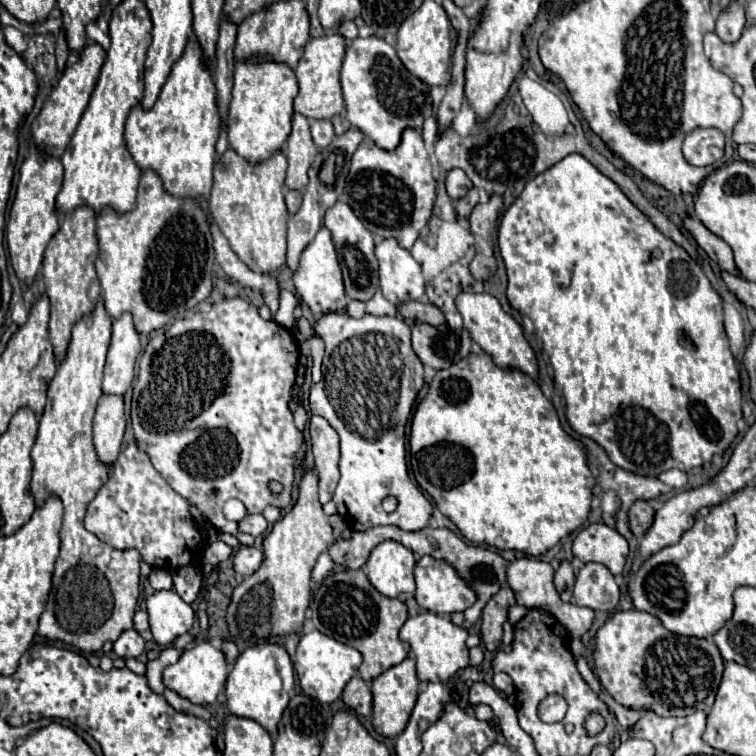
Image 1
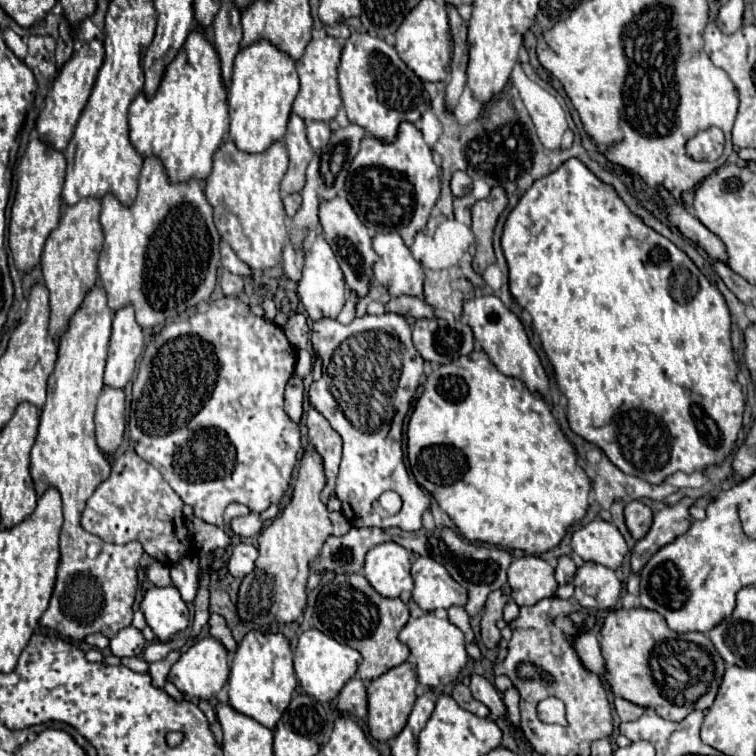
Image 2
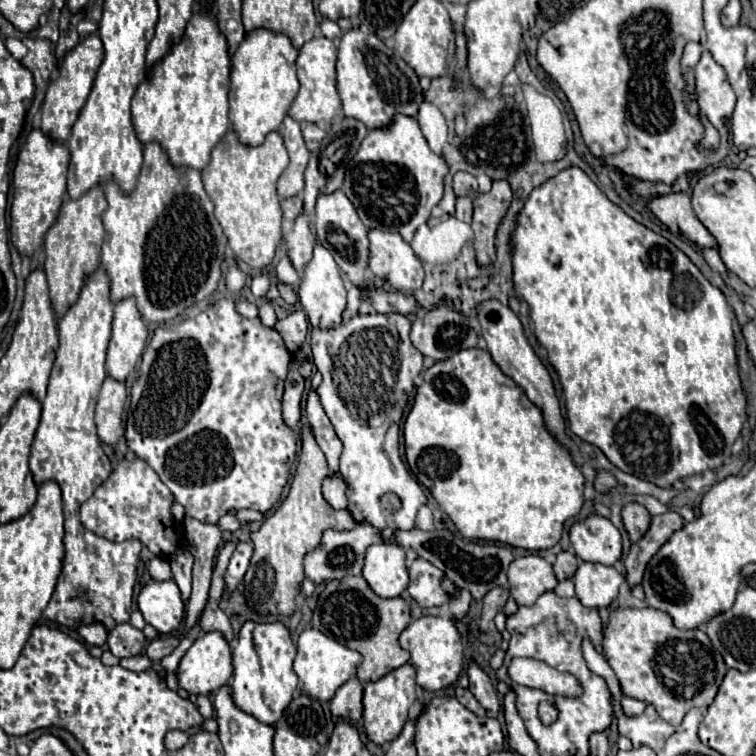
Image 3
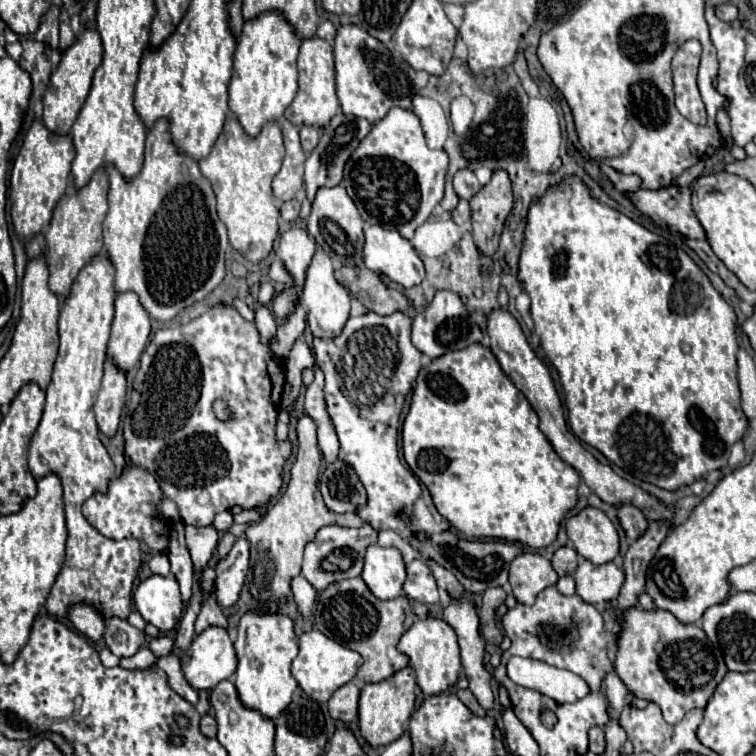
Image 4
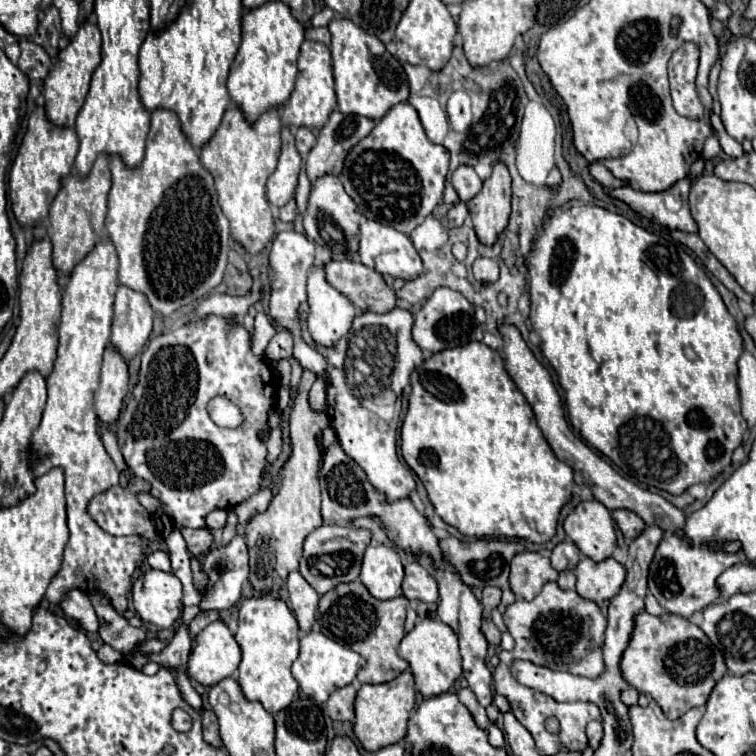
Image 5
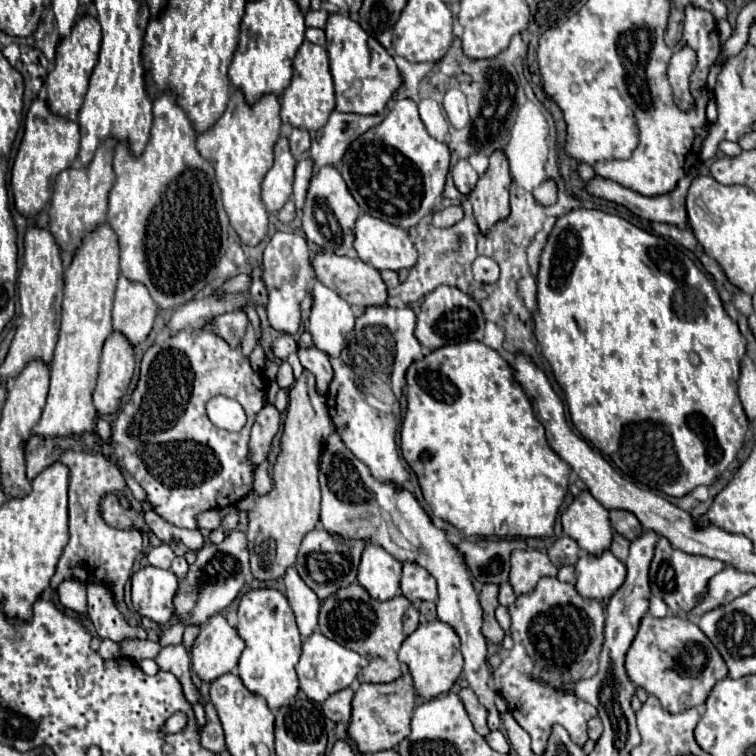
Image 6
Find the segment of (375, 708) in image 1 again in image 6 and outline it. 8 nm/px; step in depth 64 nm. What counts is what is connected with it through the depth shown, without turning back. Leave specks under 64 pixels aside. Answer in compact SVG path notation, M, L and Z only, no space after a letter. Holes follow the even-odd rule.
M410 674L400 676L388 684L360 684L352 700L352 718L348 726L348 736L356 742L360 754L374 754L382 750L392 750L410 732L410 718L414 712L414 686Z

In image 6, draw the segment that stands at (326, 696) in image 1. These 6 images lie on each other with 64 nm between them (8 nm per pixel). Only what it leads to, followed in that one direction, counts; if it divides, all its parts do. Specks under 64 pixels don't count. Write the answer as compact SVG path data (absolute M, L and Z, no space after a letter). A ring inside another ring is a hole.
M318 630L308 640L304 640L304 644L302 644L302 656L300 656L300 662L296 664L296 672L298 672L298 680L300 680L300 690L310 700L324 702L334 692L342 690L342 688L348 688L356 680L356 674L360 672L360 668L364 668L364 666L366 666L366 660L360 654L340 646L338 642L334 642L330 638L326 638Z

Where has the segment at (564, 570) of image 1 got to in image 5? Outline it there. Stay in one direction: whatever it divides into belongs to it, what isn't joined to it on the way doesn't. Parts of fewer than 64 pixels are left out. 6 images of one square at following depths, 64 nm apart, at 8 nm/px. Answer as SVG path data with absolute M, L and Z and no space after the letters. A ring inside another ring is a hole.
M566 538L560 544L556 544L556 548L550 554L550 560L552 560L554 570L558 570L558 572L574 570L578 560L580 560L580 550L570 538Z

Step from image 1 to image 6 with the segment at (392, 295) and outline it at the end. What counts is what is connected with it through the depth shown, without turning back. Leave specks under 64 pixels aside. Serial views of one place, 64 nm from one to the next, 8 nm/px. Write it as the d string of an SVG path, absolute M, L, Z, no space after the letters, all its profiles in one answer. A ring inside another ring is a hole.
M360 214L354 228L354 248L358 252L358 258L366 264L374 266L376 270L400 270L400 268L412 268L416 264L416 248L410 240L408 230L388 224L380 218L374 218L370 214Z

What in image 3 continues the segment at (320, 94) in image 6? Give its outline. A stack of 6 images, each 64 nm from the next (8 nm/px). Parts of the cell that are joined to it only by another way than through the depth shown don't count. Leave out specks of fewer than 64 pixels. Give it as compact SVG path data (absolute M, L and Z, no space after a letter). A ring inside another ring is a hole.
M318 36L312 38L310 42L306 42L300 48L300 54L296 58L296 66L298 66L298 82L300 82L300 90L298 96L294 98L288 116L292 116L296 122L312 122L312 124L330 124L334 120L334 116L340 114L342 110L342 102L340 96L336 92L336 46L332 40Z

